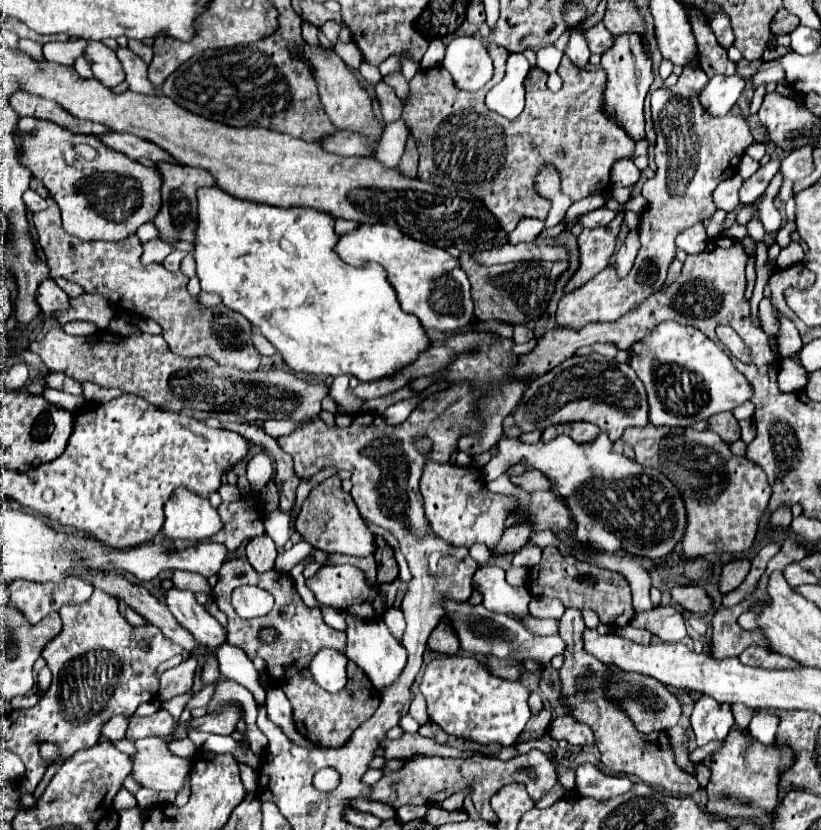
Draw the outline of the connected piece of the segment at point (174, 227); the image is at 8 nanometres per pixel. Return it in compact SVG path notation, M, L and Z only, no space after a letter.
M160 163L158 169L160 169L162 179L164 179L164 183L162 183L162 209L160 209L158 217L154 219L158 235L168 245L174 245L176 241L186 241L186 243L194 245L194 225L198 225L196 191L200 187L212 187L212 185L216 185L216 181L206 169L200 169L200 167Z

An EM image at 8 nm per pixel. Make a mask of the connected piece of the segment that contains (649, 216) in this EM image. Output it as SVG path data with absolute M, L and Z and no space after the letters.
M686 67L676 85L664 87L660 91L656 89L652 93L652 121L656 131L654 161L658 169L656 175L642 187L642 195L648 199L648 207L644 209L640 221L642 247L634 267L626 277L618 277L614 265L608 265L586 285L566 293L556 311L558 325L580 329L596 321L616 321L640 305L666 281L668 265L676 257L676 235L694 223L712 217L716 211L712 201L714 189L720 181L734 177L744 151L754 143L754 139L744 117L714 117L702 109L698 95L704 87L704 71Z

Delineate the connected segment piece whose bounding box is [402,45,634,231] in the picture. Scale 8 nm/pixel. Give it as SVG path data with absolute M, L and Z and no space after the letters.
M490 45L490 57L494 61L494 77L490 79L488 85L484 85L474 93L458 91L450 73L446 73L444 67L418 71L416 77L410 81L410 99L404 101L402 119L408 123L408 129L412 131L418 145L418 153L420 153L418 179L432 181L440 187L450 187L450 189L456 189L460 183L464 183L466 191L478 195L486 203L486 207L496 215L504 231L514 231L522 217L536 217L542 221L548 217L552 203L534 191L534 177L542 163L550 161L558 167L562 177L562 193L570 195L572 201L578 201L596 191L602 191L602 185L608 185L610 189L612 165L618 159L628 157L634 151L634 143L624 133L624 129L620 129L618 125L614 125L614 121L608 121L608 117L602 115L602 91L606 85L606 71L578 69L566 55L558 67L558 75L564 81L560 91L552 93L546 85L548 73L544 73L538 67L532 67L526 77L526 107L516 119L504 119L502 115L496 115L490 109L486 109L484 103L486 91L504 77L508 55L510 53L500 45Z

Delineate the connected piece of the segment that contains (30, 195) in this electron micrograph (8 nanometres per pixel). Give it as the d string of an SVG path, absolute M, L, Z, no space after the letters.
M28 189L26 193L24 193L24 203L26 203L26 207L30 209L30 211L44 211L46 207L48 207L48 203L46 203L46 199L42 199L36 191L32 191L32 189Z

